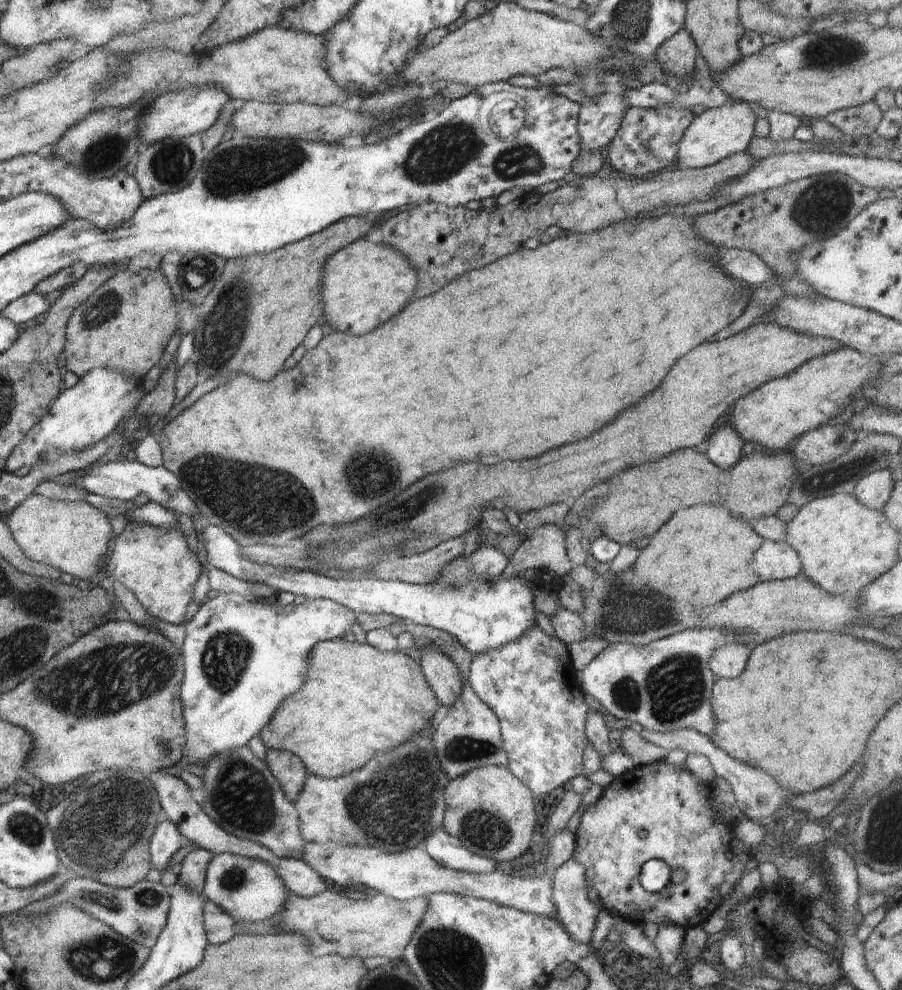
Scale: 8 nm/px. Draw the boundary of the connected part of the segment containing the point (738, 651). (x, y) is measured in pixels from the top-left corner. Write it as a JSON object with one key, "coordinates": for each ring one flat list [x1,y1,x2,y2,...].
{"coordinates":[[738,642,720,644,709,660,709,666,715,677,728,679,740,676,746,666,751,647]]}

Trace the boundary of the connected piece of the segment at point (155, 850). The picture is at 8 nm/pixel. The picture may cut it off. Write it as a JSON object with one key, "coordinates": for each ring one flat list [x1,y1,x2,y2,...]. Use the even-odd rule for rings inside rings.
{"coordinates":[[162,816,158,820,149,844,150,866,153,869,160,871,168,864,172,854,181,846,180,836,178,826,170,818]]}

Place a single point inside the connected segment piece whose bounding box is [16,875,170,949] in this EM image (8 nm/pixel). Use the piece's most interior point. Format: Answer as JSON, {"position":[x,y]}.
{"position":[139,913]}

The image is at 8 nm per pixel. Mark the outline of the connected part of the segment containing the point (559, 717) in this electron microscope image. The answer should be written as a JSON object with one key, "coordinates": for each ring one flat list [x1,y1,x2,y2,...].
{"coordinates":[[534,624,526,634,500,648,473,655,467,678,476,696,492,708,501,728,504,752,507,754,507,768,533,794,548,794,554,788,563,786,582,772,583,754,588,746,585,722,590,708,584,700,584,692,578,672,565,644,555,636,548,636,542,628]]}

